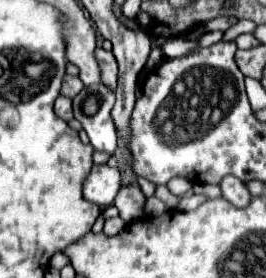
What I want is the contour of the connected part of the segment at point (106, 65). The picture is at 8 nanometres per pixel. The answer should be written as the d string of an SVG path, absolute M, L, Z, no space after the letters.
M97 48L95 50L95 56L99 60L99 68L101 68L101 78L103 78L103 84L115 92L117 88L117 62L115 62L115 56L103 48Z

